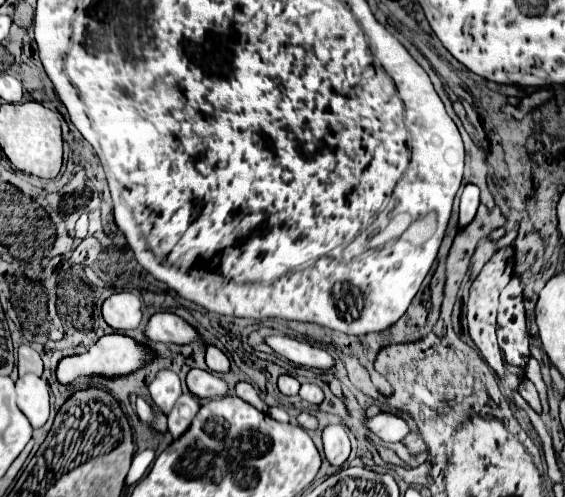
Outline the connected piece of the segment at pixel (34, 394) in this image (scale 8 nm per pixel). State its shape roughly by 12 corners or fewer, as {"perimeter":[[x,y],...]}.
{"perimeter":[[36,374],[16,380],[18,408],[34,428],[50,414],[48,386]]}

